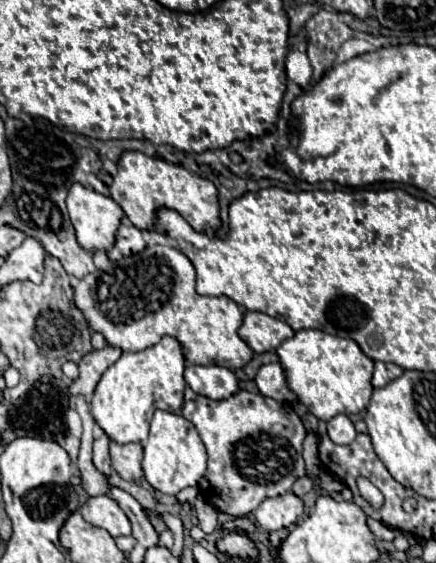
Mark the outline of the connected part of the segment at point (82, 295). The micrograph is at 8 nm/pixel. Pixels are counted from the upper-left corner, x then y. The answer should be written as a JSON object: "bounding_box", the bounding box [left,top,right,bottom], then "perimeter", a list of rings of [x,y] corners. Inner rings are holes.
{"bounding_box":[73,245,253,369],"perimeter":[[[149,245],[133,257],[123,257],[115,261],[109,271],[89,273],[83,279],[73,281],[75,305],[85,313],[91,331],[105,337],[107,345],[121,351],[143,351],[155,345],[163,335],[175,337],[185,353],[185,359],[193,365],[221,365],[227,369],[239,369],[251,361],[253,351],[237,335],[243,323],[243,311],[229,297],[209,297],[195,291],[195,269],[191,261],[175,247]]]}

